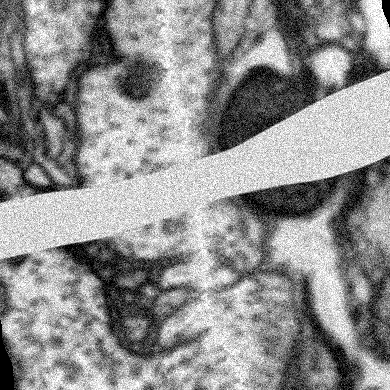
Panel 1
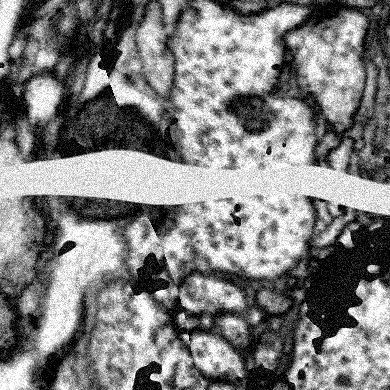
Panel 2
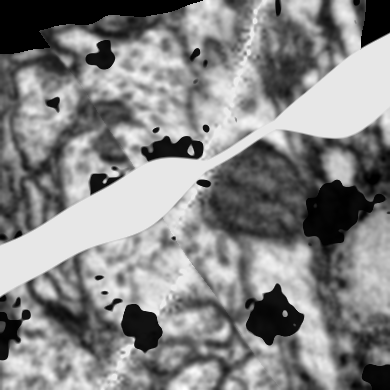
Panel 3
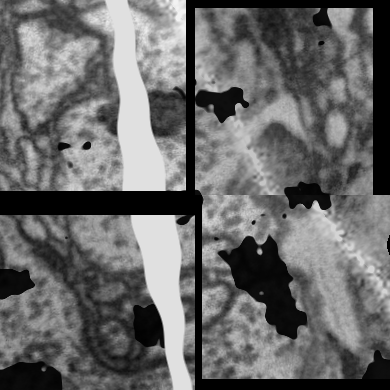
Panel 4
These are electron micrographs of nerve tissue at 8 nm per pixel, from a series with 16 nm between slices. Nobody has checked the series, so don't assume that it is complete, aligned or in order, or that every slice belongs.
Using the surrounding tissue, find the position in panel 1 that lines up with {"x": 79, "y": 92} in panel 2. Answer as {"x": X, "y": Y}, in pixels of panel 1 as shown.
{"x": 294, "y": 68}

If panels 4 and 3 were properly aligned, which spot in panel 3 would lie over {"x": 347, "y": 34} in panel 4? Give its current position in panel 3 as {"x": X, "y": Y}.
{"x": 316, "y": 27}

